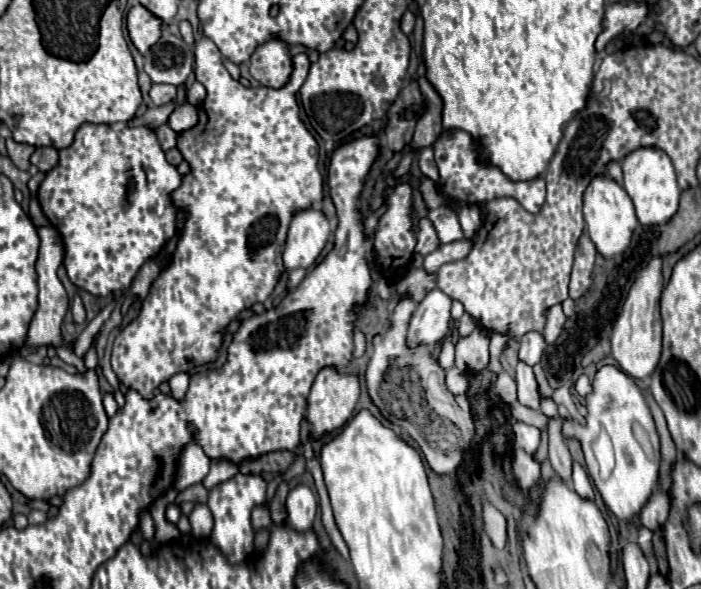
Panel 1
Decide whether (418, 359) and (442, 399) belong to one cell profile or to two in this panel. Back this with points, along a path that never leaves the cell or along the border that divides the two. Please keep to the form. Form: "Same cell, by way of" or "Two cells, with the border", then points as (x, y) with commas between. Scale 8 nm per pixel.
Same cell, by way of (425, 378)

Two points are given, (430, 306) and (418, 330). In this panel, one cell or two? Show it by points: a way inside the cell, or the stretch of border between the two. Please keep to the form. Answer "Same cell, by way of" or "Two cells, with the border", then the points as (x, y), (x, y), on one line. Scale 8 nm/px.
Same cell, by way of (430, 319)

